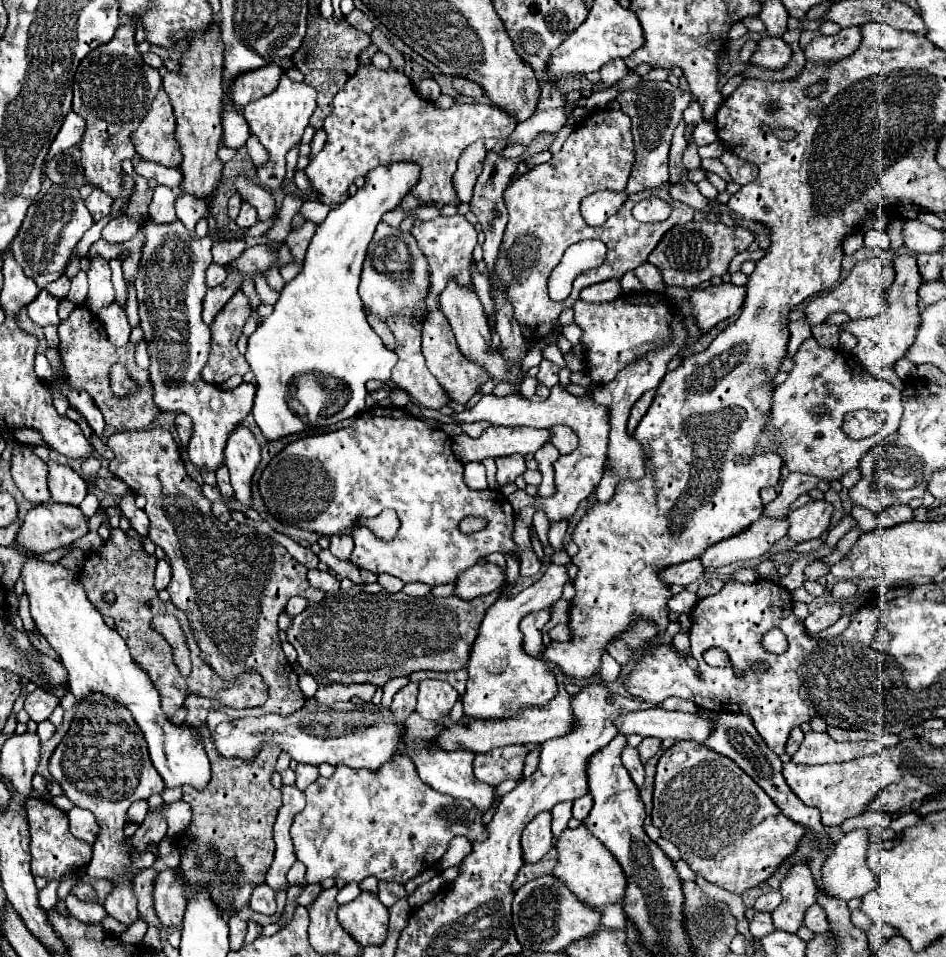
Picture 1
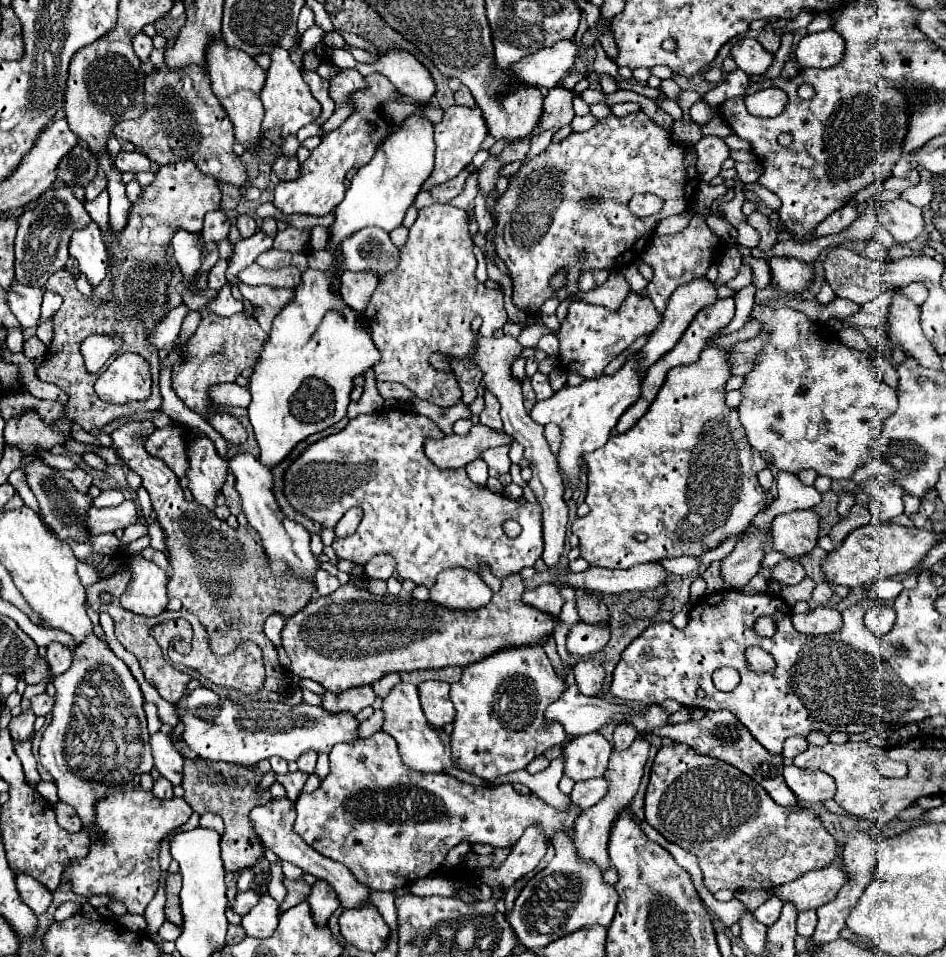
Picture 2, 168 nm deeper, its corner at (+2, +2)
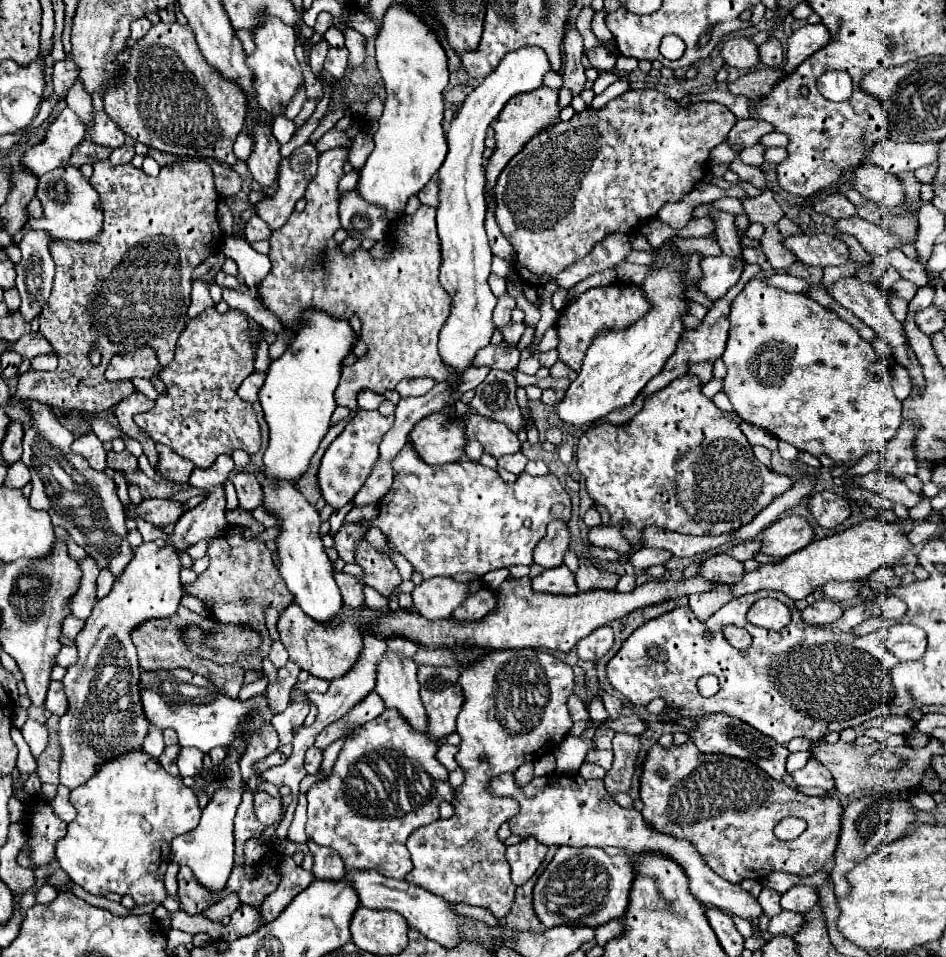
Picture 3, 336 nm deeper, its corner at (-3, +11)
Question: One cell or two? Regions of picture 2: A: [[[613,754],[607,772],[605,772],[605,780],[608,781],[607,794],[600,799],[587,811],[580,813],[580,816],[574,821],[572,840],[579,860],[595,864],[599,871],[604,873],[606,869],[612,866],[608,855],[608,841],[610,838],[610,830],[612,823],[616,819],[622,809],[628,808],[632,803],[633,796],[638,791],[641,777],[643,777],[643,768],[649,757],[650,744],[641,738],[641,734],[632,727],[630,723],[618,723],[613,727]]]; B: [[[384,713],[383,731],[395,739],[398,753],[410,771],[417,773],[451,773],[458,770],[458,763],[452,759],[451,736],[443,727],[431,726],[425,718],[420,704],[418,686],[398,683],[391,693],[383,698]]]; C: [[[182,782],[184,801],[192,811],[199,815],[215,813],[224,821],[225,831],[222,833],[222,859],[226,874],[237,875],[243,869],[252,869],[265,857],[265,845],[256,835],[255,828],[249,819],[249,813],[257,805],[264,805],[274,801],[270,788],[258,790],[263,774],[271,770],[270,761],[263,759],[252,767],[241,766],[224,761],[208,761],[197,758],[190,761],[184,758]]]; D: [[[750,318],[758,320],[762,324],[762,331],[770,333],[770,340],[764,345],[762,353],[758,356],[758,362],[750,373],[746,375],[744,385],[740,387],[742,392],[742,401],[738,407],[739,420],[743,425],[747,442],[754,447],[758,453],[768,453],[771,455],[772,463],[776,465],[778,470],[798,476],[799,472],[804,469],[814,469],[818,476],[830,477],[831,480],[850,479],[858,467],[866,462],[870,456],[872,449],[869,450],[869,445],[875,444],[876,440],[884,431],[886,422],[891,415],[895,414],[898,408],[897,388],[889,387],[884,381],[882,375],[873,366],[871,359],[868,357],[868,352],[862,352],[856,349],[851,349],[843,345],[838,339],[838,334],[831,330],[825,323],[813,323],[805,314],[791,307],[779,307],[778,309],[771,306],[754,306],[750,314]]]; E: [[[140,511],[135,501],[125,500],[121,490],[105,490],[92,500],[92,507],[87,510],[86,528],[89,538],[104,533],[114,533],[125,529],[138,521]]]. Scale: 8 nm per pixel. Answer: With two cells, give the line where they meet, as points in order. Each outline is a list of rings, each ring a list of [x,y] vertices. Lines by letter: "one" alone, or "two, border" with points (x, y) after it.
A: two, border (640, 737), (623, 750), (614, 751)
B: one
C: one
D: one
E: two, border (125, 500), (115, 506), (104, 508), (92, 506)

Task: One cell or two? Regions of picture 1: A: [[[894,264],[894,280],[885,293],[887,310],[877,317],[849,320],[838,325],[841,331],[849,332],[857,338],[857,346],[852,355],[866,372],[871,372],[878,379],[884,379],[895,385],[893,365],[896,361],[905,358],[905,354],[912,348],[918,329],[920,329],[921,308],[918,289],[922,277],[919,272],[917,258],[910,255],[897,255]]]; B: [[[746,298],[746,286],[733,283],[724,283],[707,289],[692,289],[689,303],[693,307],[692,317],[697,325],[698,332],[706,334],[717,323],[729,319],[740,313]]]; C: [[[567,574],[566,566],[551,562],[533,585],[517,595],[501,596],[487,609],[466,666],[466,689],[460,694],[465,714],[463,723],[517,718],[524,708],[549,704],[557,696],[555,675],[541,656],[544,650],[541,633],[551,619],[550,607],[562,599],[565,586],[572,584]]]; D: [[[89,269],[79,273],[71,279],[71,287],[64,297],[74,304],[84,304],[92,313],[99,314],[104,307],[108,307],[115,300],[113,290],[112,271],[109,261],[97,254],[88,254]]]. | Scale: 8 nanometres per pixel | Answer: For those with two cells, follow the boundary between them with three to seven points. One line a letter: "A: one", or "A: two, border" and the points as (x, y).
A: one
B: one
C: two, border (549, 608), (527, 612), (518, 625), (523, 636), (523, 648), (534, 656), (540, 655)
D: two, border (86, 272), (88, 291), (83, 301), (84, 303)

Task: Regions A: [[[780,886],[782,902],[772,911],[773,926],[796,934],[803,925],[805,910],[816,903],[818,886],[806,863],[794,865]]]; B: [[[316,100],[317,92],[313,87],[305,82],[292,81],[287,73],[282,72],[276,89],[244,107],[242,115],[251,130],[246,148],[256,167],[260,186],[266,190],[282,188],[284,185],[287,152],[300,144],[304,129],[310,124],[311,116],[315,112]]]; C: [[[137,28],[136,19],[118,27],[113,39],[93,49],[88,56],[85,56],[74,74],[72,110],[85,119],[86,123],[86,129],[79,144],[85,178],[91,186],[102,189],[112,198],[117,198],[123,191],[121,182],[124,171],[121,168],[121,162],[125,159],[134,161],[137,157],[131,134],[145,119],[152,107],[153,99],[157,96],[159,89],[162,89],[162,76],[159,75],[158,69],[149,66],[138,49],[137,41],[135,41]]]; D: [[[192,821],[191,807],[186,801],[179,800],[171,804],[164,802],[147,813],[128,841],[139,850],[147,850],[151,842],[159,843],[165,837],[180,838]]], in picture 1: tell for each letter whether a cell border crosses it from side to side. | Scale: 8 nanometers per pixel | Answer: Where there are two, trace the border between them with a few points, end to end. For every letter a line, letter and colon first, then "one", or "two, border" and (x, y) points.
A: one
B: two, border (251, 134), (267, 152), (266, 163), (256, 168)
C: one
D: two, border (168, 804), (163, 810), (167, 823), (166, 836)

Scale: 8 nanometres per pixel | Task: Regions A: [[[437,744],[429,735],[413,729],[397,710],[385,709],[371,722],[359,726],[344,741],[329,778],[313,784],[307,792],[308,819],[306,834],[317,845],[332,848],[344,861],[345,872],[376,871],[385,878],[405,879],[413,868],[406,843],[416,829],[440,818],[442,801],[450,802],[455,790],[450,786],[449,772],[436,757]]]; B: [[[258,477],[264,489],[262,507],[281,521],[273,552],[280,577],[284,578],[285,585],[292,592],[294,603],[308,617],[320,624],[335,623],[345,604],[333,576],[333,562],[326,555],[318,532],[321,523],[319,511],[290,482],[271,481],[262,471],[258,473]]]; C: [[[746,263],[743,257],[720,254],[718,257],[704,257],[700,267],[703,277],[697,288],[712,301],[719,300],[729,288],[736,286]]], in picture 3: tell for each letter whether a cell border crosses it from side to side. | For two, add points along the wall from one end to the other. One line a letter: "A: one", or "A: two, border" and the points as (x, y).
A: one
B: one
C: one

